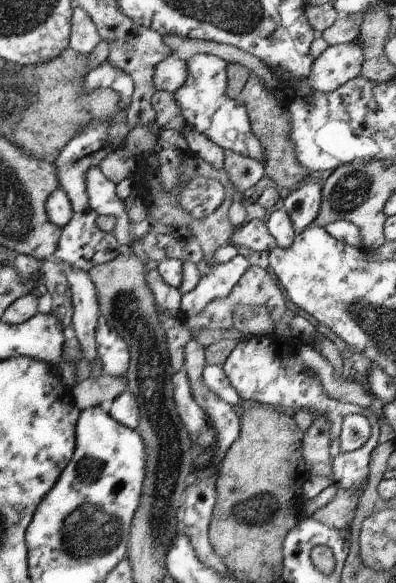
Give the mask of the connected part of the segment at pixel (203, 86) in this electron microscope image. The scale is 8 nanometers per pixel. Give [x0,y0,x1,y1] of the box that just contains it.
[173,54,265,165]

